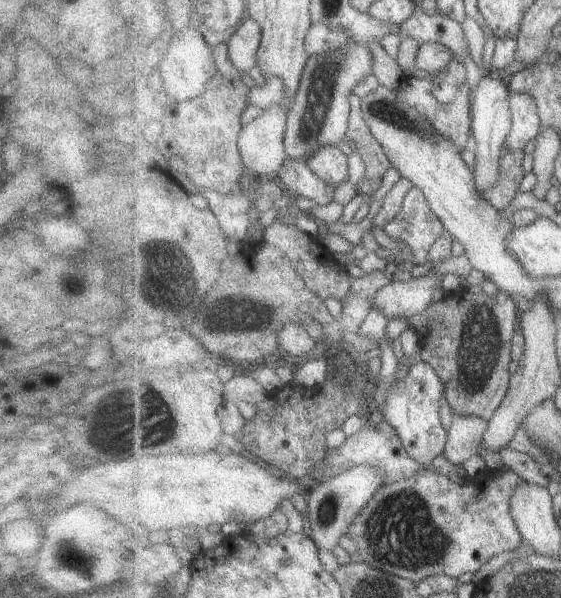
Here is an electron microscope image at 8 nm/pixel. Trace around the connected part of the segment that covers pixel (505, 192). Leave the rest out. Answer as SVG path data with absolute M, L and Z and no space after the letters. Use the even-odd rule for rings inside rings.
M505 146L499 160L501 166L499 182L482 193L482 198L492 203L499 211L511 206L511 202L519 194L519 183L526 175L523 170L523 156L525 156L523 150L511 150Z

